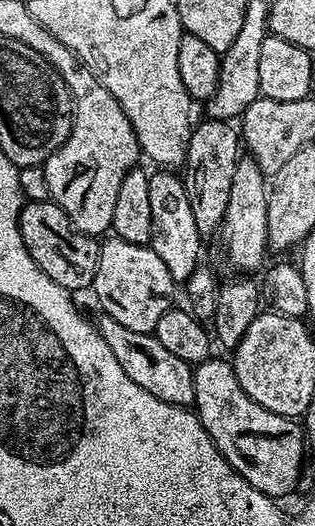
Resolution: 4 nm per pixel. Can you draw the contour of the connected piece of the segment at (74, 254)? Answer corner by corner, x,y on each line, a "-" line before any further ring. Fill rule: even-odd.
50,199
22,203
19,234
23,234
23,246
27,246
27,254
35,258
35,266
39,266
39,270
43,270
51,282
59,282
59,286
68,288
74,294
80,293
80,288
88,289
92,285
95,270
99,266
101,244
94,237
79,231
58,204

